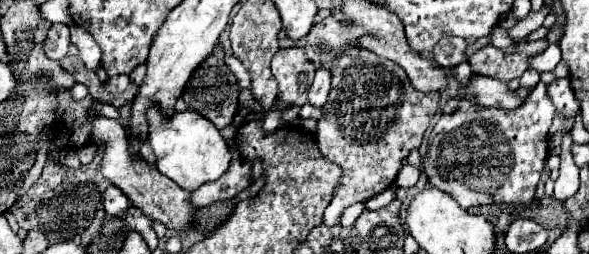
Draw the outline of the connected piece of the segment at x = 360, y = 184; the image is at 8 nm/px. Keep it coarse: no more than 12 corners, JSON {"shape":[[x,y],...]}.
{"shape":[[346,48],[316,130],[344,172],[326,226],[396,180],[438,92]]}

